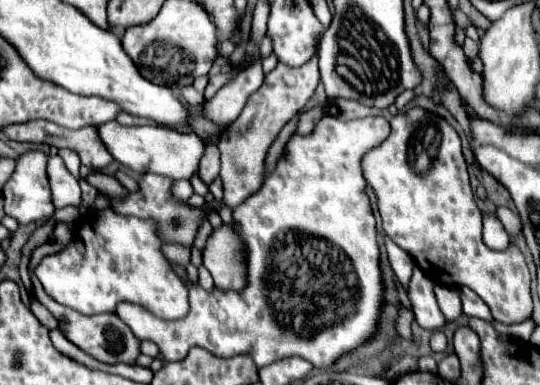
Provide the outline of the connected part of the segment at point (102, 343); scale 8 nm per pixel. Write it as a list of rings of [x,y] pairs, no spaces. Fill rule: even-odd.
[[[31,275],[31,281],[35,285],[35,295],[37,301],[43,303],[53,317],[59,321],[59,329],[63,331],[63,335],[73,341],[77,347],[81,347],[85,353],[89,353],[91,357],[103,361],[103,363],[135,363],[135,359],[141,355],[141,341],[137,341],[137,337],[133,337],[133,331],[129,329],[129,325],[125,325],[117,313],[101,313],[101,315],[93,315],[93,317],[85,317],[65,305],[59,305],[57,301],[53,301],[41,287],[41,283],[37,281],[37,277]]]

